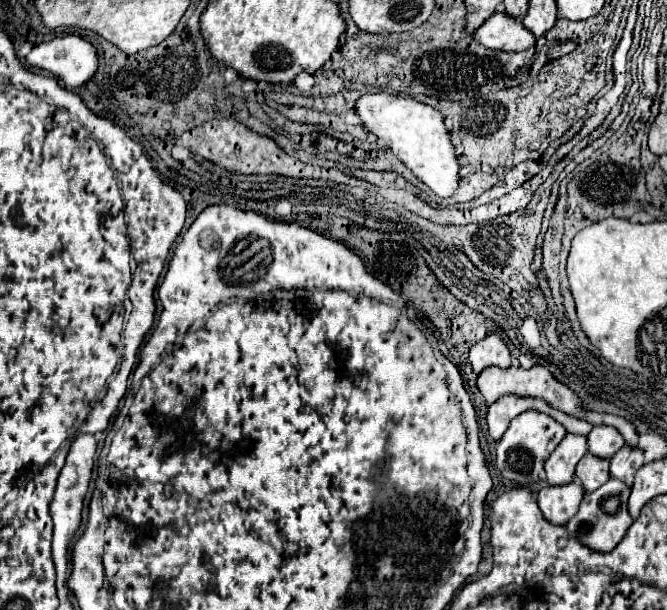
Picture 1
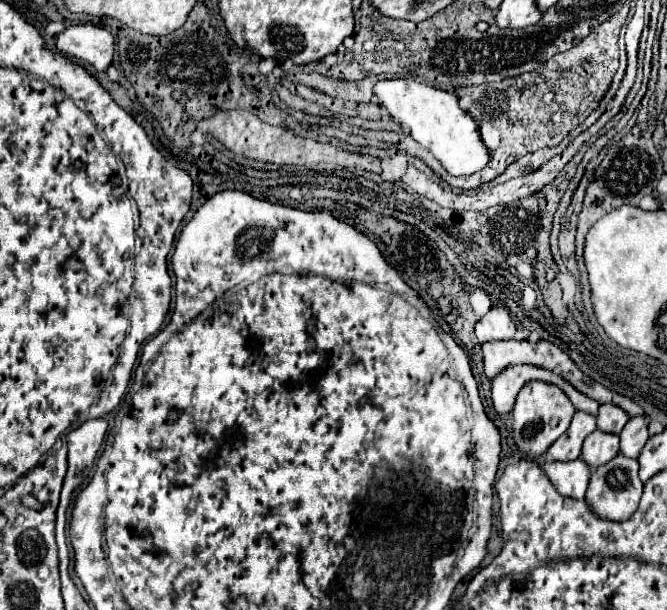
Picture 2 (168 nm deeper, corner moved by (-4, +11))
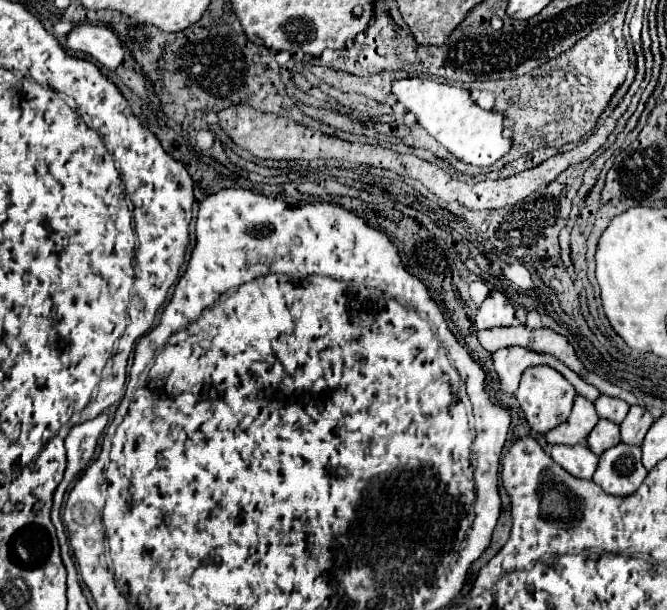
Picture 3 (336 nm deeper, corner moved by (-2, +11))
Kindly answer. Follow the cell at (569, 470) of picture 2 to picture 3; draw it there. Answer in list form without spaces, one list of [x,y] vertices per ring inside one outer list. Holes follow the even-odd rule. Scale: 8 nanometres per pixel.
[[[554,445],[550,449],[550,457],[564,469],[568,471],[572,477],[578,479],[592,479],[594,469],[598,465],[598,457],[594,453],[590,453],[588,445]]]

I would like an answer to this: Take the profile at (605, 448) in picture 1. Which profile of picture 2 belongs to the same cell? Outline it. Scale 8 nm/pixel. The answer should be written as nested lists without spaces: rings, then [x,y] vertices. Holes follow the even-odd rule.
[[[604,403],[604,405],[600,405],[600,409],[598,409],[598,429],[600,429],[600,431],[620,433],[628,419],[630,419],[630,417],[624,415],[618,405]]]

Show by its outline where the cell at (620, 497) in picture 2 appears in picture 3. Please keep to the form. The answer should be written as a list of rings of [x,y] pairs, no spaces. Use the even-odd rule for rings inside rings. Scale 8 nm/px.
[[[620,443],[600,455],[592,481],[614,497],[630,497],[648,473],[640,457],[640,447]]]

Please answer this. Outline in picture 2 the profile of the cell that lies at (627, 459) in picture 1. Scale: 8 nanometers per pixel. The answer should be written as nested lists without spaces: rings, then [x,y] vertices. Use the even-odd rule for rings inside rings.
[[[630,417],[630,421],[624,425],[622,433],[620,433],[620,453],[626,457],[638,457],[642,447],[648,441],[648,423],[646,417]]]

